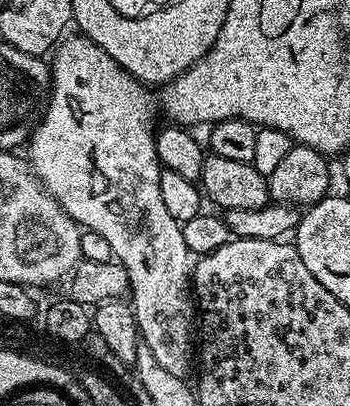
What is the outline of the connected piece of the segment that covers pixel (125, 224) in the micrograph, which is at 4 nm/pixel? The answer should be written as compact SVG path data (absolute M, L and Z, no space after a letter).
M84 36L66 37L56 47L51 58L51 73L53 75L53 88L49 91L49 106L41 116L40 122L33 129L33 134L27 143L27 161L33 168L33 175L41 181L47 192L55 196L55 200L77 222L78 226L99 232L111 243L111 252L114 259L123 264L123 268L129 276L131 289L131 305L133 314L137 317L137 331L141 333L144 349L149 349L148 357L158 362L160 368L167 368L171 376L185 378L188 375L189 365L195 362L195 299L191 293L191 255L187 244L183 241L181 223L175 220L175 216L167 213L167 207L163 204L163 195L159 192L159 176L162 172L161 161L157 159L157 136L153 121L157 118L157 102L153 94L144 86L141 78L132 78L119 63L107 56L99 44Z

